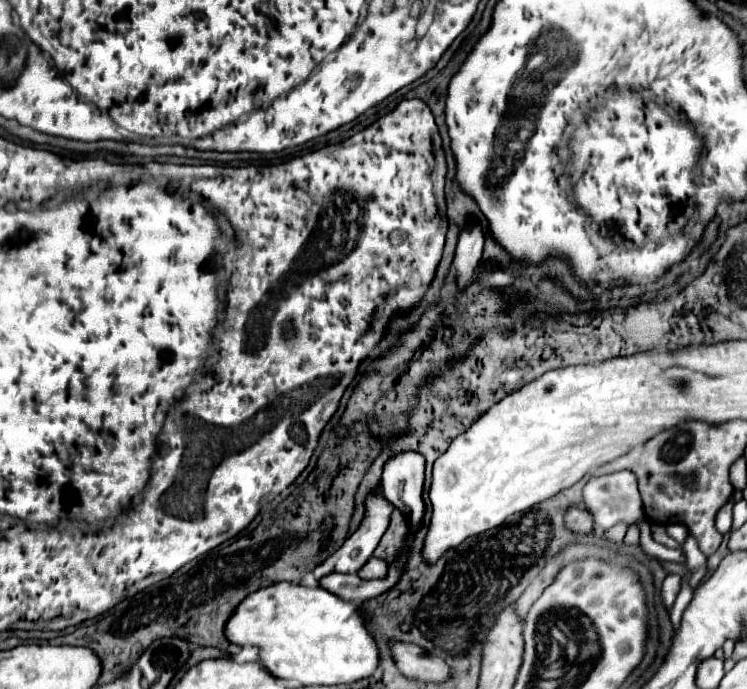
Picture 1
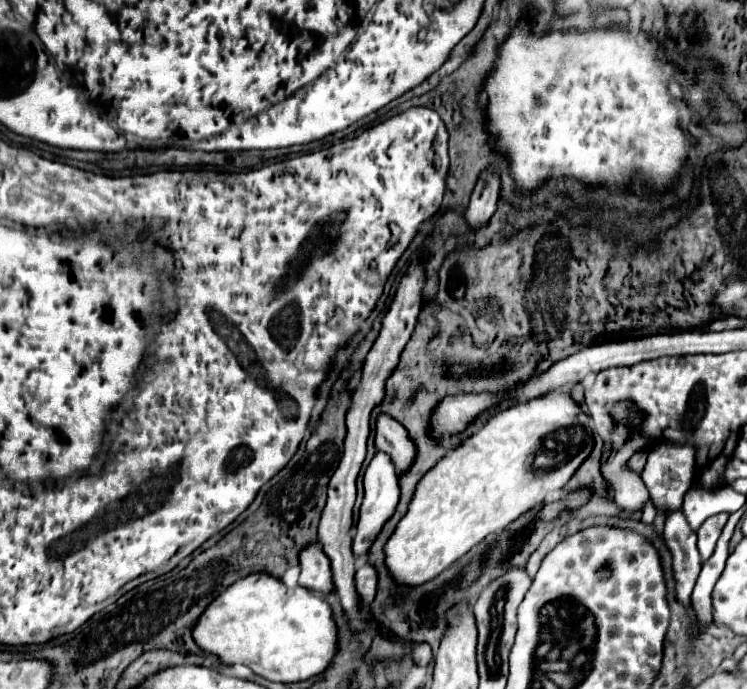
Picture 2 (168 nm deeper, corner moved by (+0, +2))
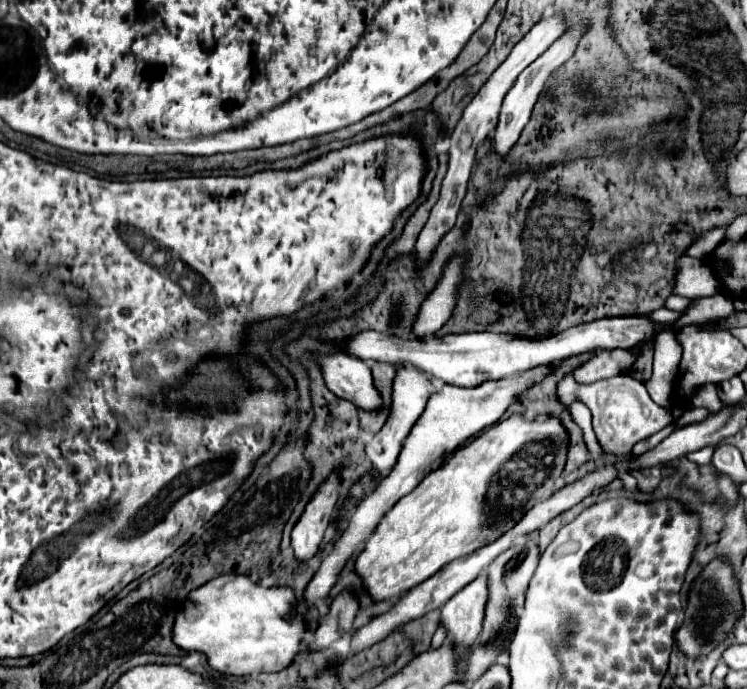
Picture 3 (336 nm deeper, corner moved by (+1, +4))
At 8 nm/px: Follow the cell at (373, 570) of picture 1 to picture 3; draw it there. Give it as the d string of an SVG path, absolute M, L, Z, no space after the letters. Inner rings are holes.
M351 589L341 591L333 603L327 615L321 617L319 629L311 641L311 649L323 649L329 647L333 641L343 637L353 629L353 621L359 609L359 601Z

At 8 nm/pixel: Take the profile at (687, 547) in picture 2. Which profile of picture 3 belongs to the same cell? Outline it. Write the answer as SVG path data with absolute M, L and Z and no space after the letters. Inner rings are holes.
M633 471L633 473L631 473L631 476L637 479L638 486L641 490L650 493L654 493L657 490L661 481L660 478L656 478L650 475L645 476L640 471Z

